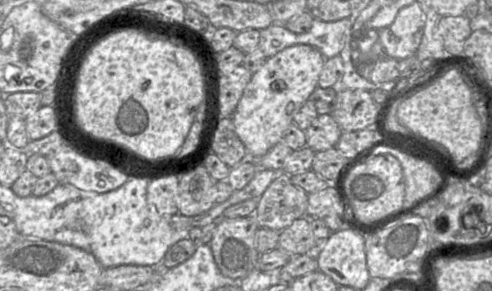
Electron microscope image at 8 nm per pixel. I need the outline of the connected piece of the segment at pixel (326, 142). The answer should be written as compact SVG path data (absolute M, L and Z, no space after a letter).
M318 115L305 130L306 147L315 152L336 147L343 131L330 115Z

